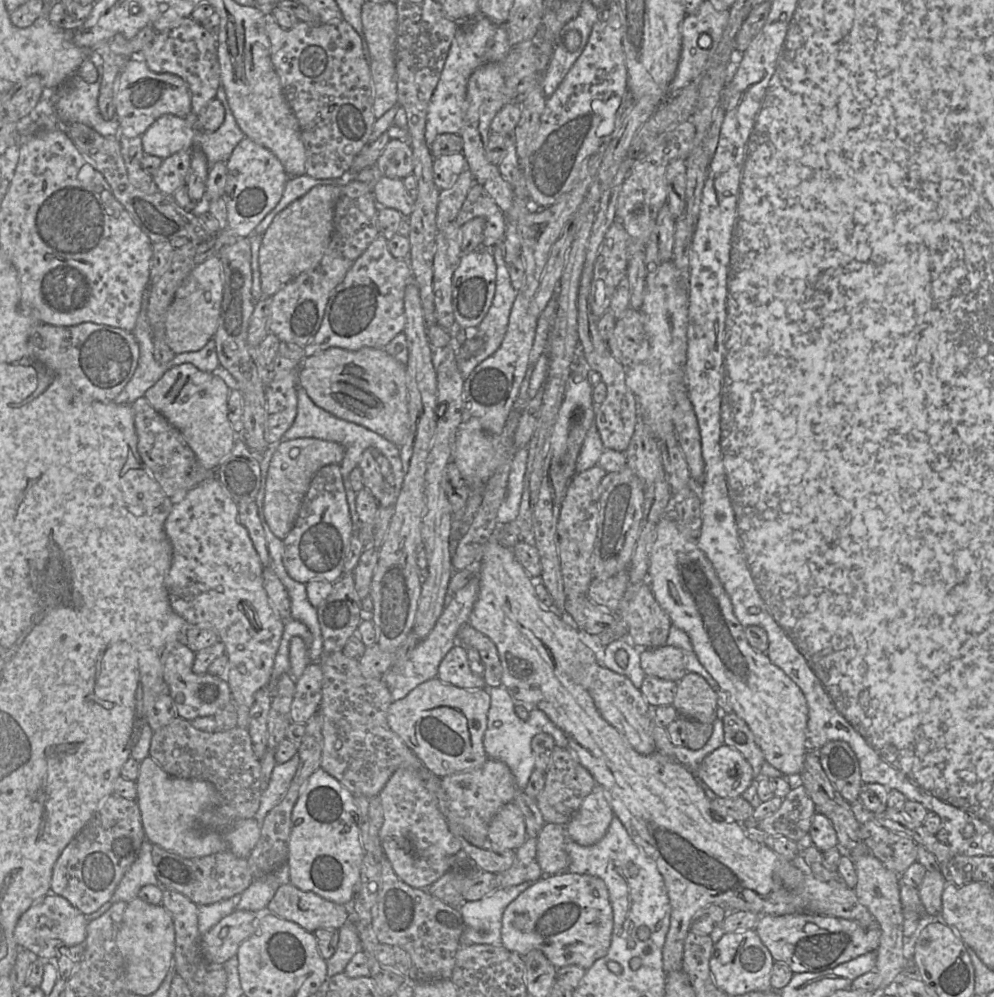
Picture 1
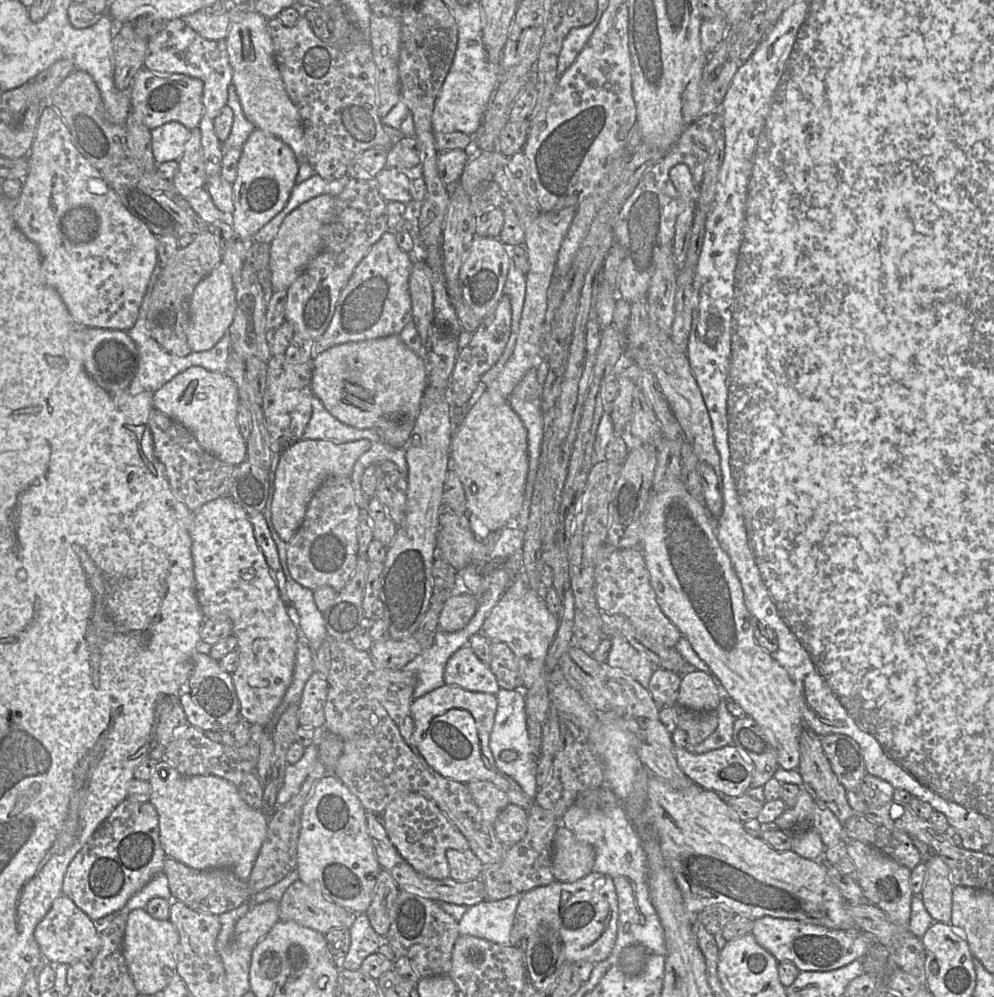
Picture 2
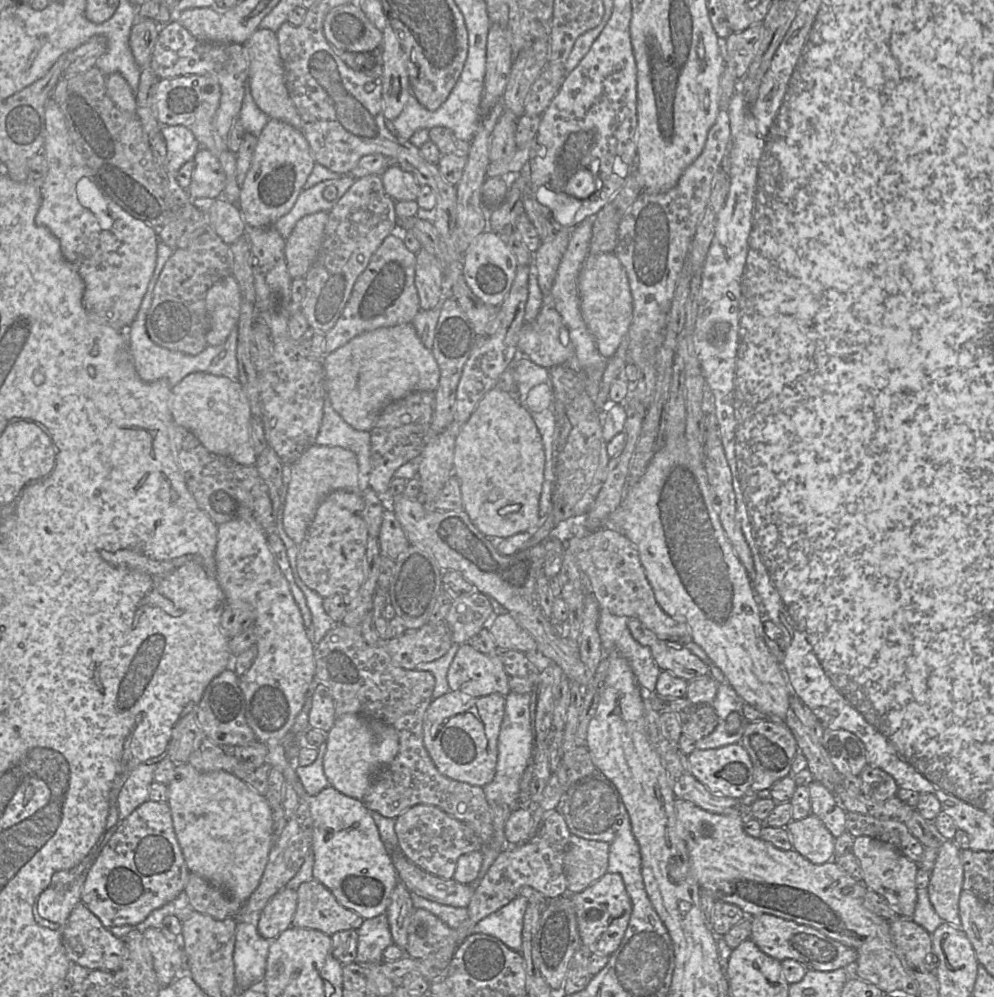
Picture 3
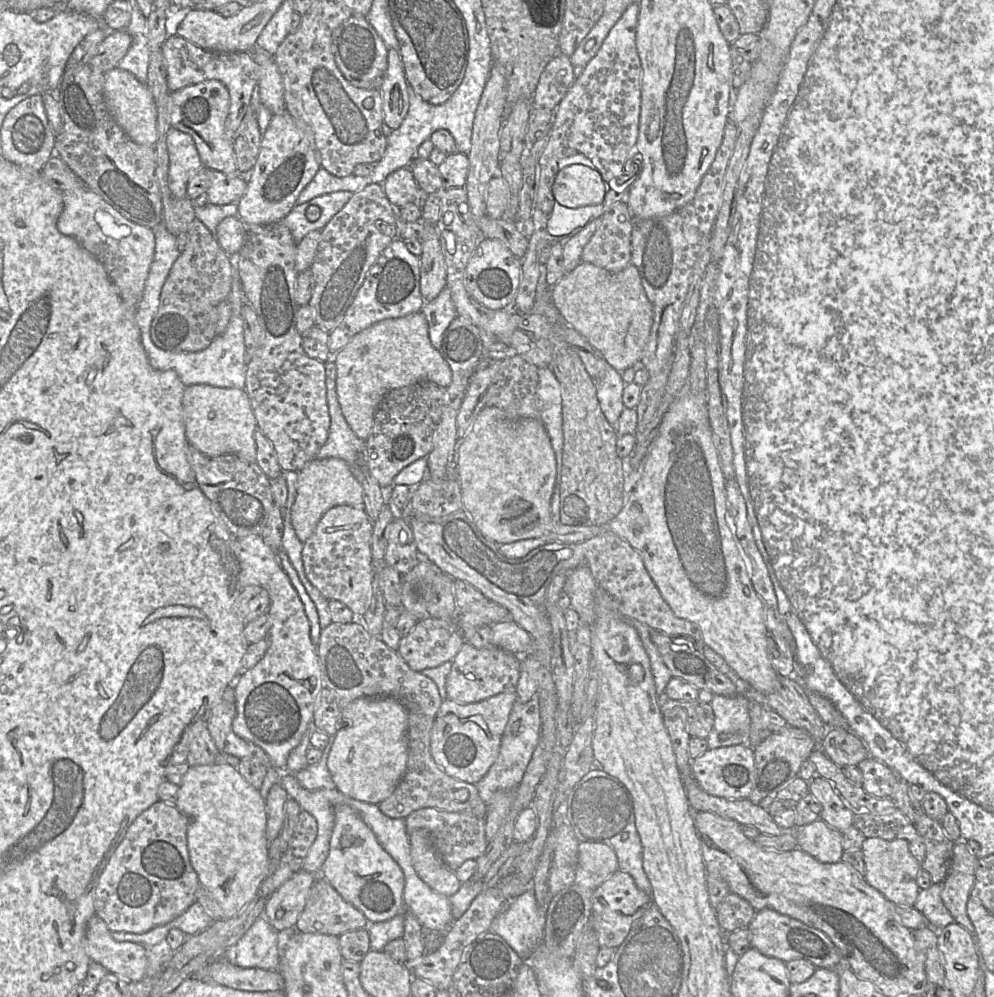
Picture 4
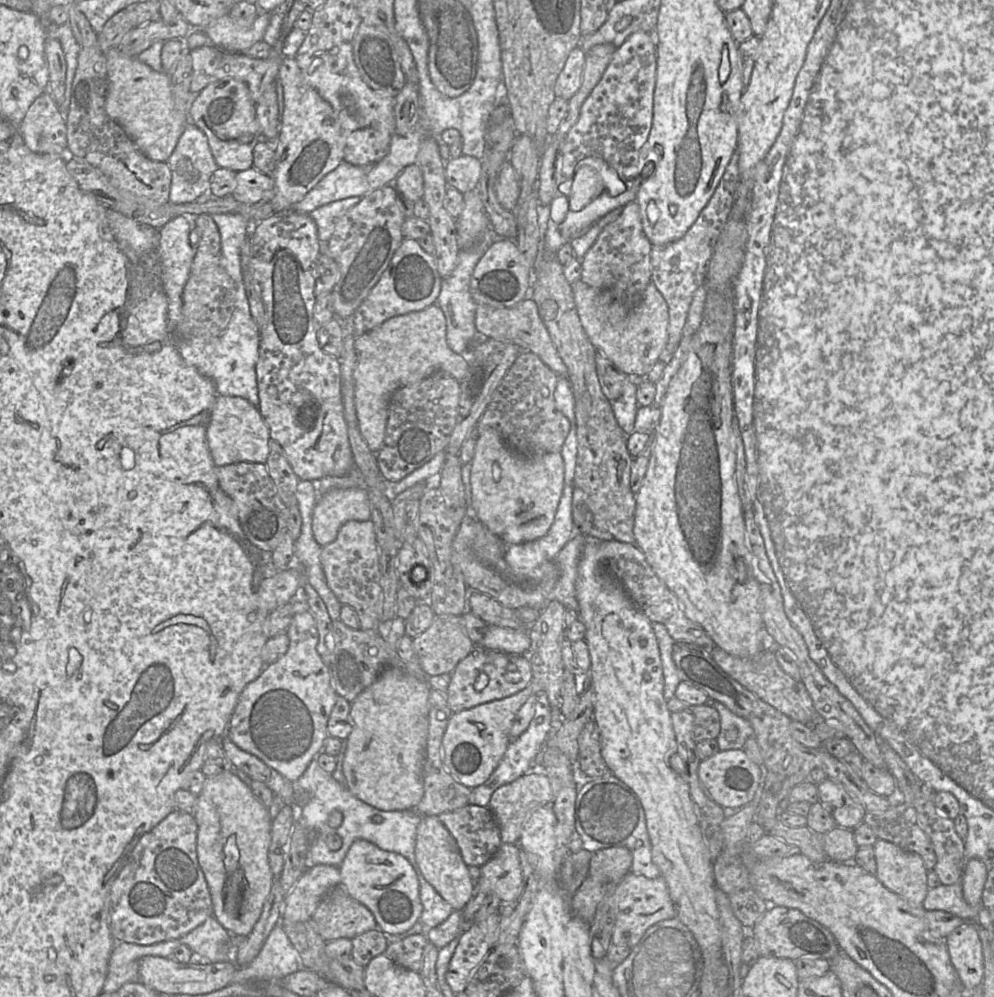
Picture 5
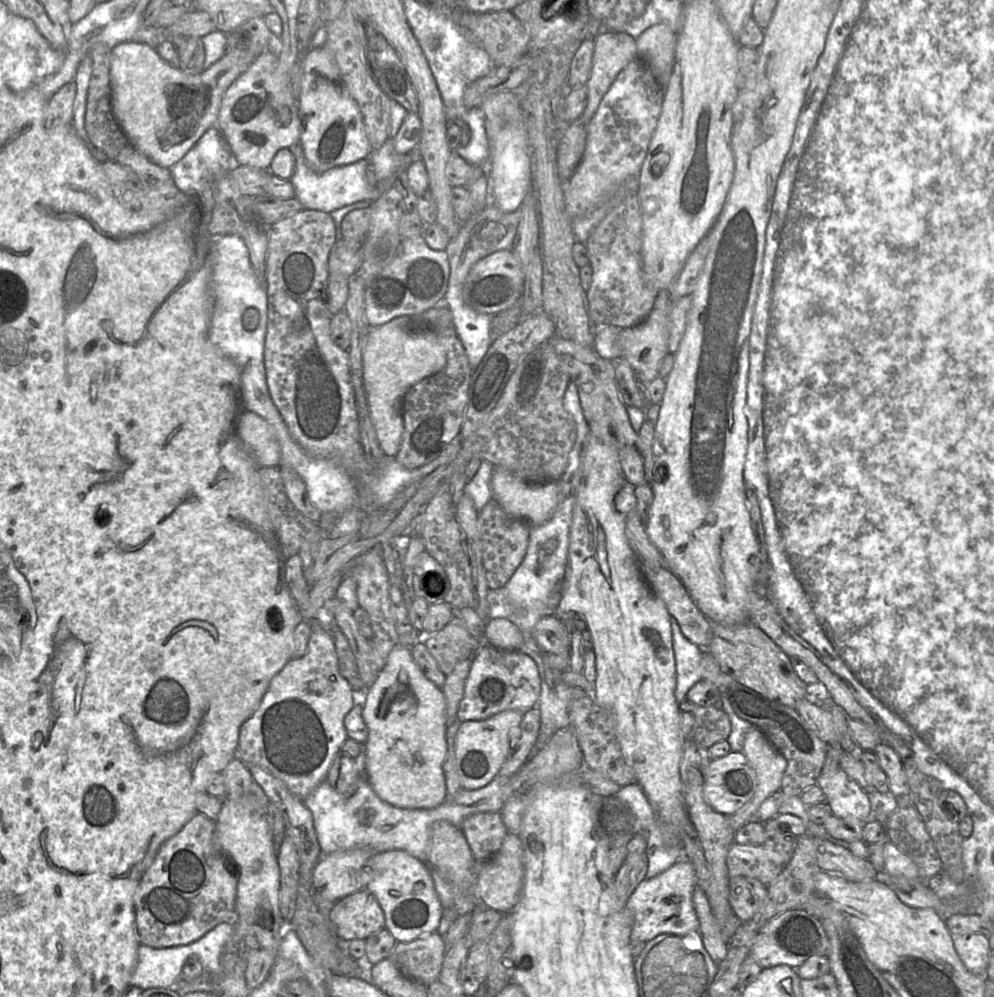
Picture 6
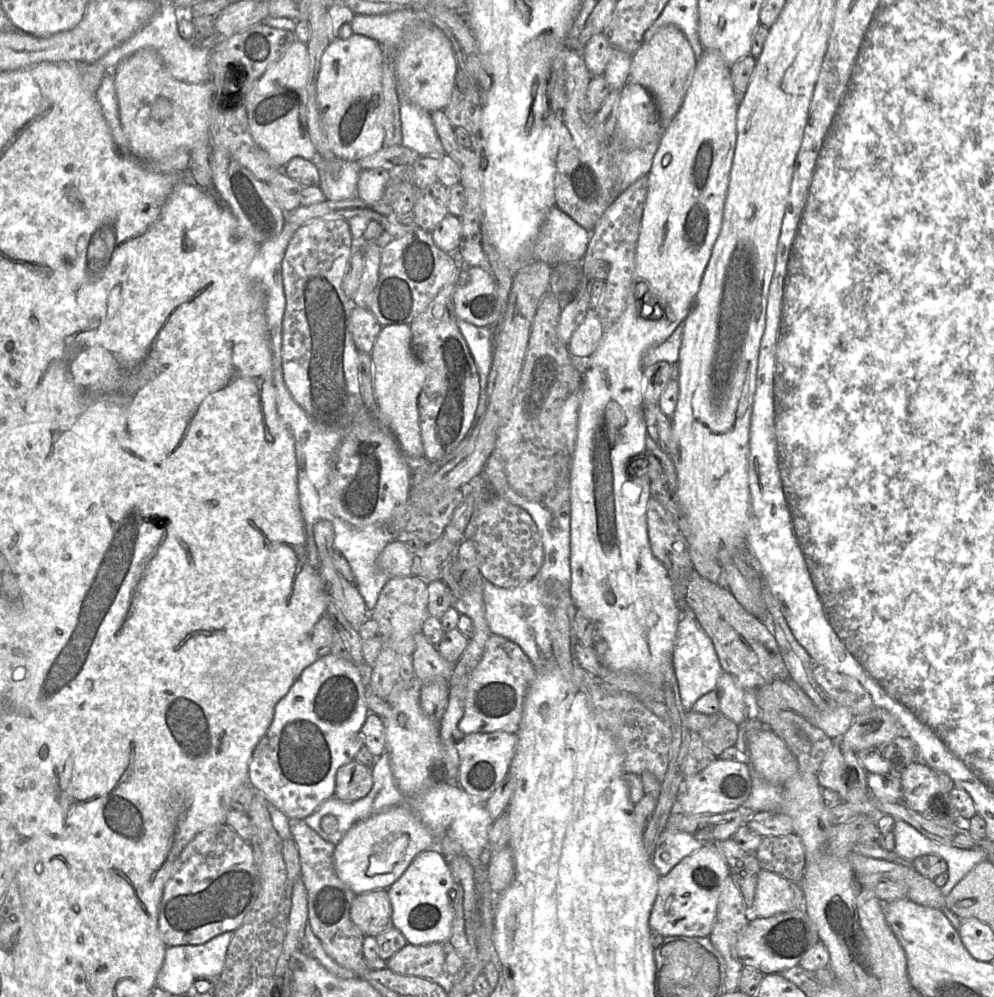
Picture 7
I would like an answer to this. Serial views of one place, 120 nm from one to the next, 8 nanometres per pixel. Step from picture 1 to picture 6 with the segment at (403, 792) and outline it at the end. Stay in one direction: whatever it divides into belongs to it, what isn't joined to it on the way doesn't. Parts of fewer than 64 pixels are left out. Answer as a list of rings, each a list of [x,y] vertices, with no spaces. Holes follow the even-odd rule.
[[[499,812],[468,816],[461,825],[461,831],[476,862],[484,862],[496,854],[508,833]]]

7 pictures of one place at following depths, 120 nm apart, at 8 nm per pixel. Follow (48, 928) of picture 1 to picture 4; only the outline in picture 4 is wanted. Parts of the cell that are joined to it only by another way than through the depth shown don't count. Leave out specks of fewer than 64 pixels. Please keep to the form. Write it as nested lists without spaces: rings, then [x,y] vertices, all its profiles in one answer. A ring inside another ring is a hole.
[[[98,915],[88,921],[85,950],[92,962],[101,964],[109,973],[126,981],[141,981],[146,975],[148,949],[138,943],[116,941]]]

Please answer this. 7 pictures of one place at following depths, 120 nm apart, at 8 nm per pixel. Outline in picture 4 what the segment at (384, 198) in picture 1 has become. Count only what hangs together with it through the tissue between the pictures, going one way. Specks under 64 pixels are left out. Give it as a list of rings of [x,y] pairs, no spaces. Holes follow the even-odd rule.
[[[410,166],[390,173],[383,185],[389,201],[399,207],[410,202],[420,204],[420,201],[424,201],[424,195],[429,194],[419,187]]]

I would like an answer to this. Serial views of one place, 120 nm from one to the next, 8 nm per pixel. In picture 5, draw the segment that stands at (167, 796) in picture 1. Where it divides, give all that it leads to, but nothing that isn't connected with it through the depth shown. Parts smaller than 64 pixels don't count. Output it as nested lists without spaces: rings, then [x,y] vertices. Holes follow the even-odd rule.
[[[225,771],[206,776],[192,816],[197,823],[197,858],[210,891],[213,916],[231,934],[247,937],[260,917],[273,882],[268,859],[269,811],[233,771]]]

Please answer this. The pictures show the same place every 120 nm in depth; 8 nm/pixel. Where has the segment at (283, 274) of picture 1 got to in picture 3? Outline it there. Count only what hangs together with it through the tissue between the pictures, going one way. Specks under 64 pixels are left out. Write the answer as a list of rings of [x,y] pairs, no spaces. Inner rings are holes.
[[[328,212],[302,217],[286,239],[285,258],[292,279],[304,277],[314,263],[324,235]]]

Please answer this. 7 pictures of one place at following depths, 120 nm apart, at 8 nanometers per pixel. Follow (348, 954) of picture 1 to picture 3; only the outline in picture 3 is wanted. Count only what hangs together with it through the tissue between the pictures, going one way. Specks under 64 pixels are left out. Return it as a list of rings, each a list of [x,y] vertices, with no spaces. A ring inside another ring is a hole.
[[[382,914],[364,919],[356,931],[358,945],[355,962],[367,966],[383,961],[384,950],[393,944],[387,916]]]

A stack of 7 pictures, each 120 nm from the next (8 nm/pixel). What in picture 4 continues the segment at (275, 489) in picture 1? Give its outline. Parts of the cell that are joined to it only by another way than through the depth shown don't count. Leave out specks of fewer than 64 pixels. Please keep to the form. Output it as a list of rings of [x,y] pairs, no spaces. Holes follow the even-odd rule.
[[[314,458],[299,472],[297,493],[291,507],[290,521],[299,540],[306,542],[314,533],[322,516],[331,508],[348,505],[364,508],[363,488],[349,465],[340,458]]]

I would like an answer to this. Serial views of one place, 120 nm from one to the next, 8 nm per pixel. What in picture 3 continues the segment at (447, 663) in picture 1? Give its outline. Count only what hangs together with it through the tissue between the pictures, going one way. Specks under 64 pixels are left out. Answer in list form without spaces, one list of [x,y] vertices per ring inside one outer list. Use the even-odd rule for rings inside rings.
[[[469,643],[460,645],[449,667],[447,681],[450,691],[471,697],[493,693],[506,696],[511,692],[499,652],[484,654]]]

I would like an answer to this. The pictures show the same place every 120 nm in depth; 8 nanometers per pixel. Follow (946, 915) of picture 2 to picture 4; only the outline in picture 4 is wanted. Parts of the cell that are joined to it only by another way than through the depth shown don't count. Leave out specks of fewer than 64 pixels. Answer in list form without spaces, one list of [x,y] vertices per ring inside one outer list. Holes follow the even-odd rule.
[[[963,841],[954,842],[950,869],[942,883],[941,898],[954,922],[964,927],[973,938],[975,929],[967,915],[967,902],[972,895],[978,858]]]

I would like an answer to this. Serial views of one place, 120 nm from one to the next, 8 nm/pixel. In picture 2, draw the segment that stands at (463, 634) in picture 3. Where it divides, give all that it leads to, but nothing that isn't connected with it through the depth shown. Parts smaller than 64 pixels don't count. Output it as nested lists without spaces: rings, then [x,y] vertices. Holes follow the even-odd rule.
[[[459,592],[444,601],[439,614],[439,629],[456,632],[463,629],[475,615],[478,598],[470,592]]]

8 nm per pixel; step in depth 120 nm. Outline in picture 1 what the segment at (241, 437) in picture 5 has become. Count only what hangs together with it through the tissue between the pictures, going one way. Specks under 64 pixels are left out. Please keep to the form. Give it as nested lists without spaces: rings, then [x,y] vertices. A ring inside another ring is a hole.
[[[190,363],[173,366],[151,387],[144,397],[150,405],[177,428],[194,452],[198,462],[215,470],[230,454],[237,439],[227,416],[231,391],[216,373],[202,372]]]

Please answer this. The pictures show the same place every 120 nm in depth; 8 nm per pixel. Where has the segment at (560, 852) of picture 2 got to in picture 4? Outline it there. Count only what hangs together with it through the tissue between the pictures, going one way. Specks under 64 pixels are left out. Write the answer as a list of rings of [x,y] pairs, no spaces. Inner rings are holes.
[[[580,842],[574,884],[596,890],[618,871],[618,858],[612,847],[604,843]]]

